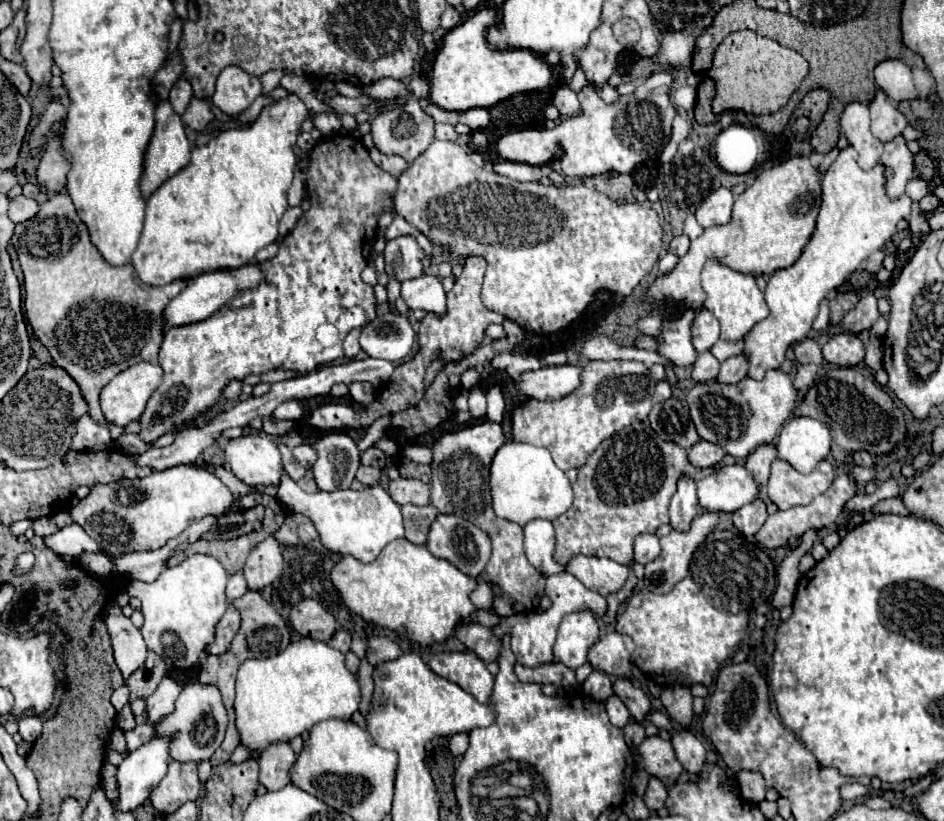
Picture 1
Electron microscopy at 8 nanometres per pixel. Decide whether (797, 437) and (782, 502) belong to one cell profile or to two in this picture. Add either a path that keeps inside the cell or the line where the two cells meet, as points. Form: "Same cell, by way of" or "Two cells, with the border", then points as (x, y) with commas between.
Two cells, with the border (778, 457), (781, 460), (785, 460), (785, 462), (789, 462), (801, 474), (810, 474), (821, 460), (826, 460)

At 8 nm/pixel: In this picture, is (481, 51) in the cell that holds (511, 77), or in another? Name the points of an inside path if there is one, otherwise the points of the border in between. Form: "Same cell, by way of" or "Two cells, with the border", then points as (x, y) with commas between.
Same cell, by way of (496, 65)

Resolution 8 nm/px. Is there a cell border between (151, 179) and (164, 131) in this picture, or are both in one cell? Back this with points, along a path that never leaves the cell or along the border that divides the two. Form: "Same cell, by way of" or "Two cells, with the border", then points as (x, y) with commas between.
Same cell, by way of (151, 155)

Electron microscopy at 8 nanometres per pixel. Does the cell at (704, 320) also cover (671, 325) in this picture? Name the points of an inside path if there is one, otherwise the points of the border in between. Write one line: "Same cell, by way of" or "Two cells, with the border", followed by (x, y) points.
Two cells, with the border (695, 310), (696, 314), (690, 331), (693, 346), (695, 347), (695, 350), (698, 353)

